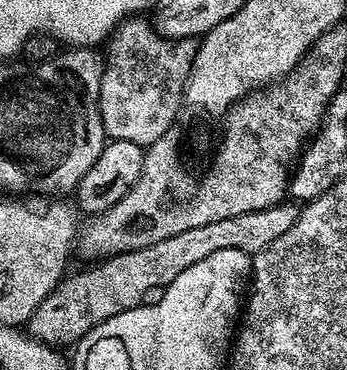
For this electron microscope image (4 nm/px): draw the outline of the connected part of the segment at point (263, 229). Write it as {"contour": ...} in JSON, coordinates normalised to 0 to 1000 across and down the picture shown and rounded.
{"contour":[[[804,549],[657,592],[622,592],[611,603],[588,603],[588,614],[550,614],[545,624],[519,624],[519,635],[461,646],[461,657],[438,668],[308,695],[274,714],[282,716],[274,727],[236,727],[228,738],[205,735],[182,746],[167,773],[133,800],[127,819],[115,819],[115,830],[104,830],[86,854],[84,908],[147,938],[210,935],[242,905],[254,905],[254,895],[323,862],[323,851],[346,851],[409,822],[418,792],[435,776],[476,781],[496,754],[507,754],[507,743],[519,743],[519,732],[542,732],[553,711],[576,711],[576,700],[599,700],[599,689],[622,678],[689,673],[741,689],[752,673],[795,657],[795,646],[807,646],[807,635],[818,635],[818,624],[853,603],[862,557],[824,551]]]}

